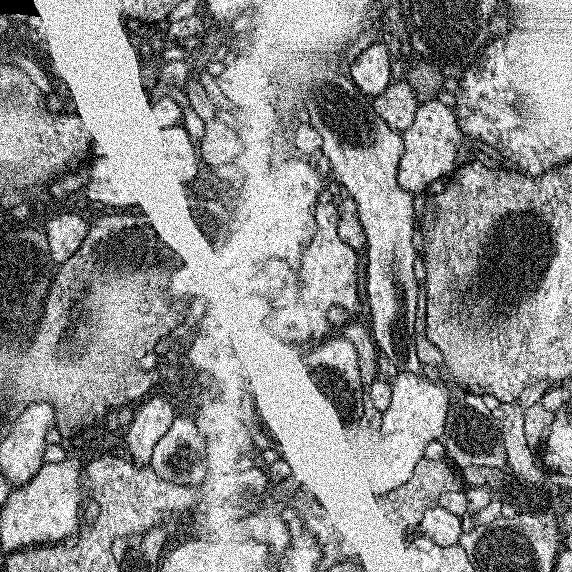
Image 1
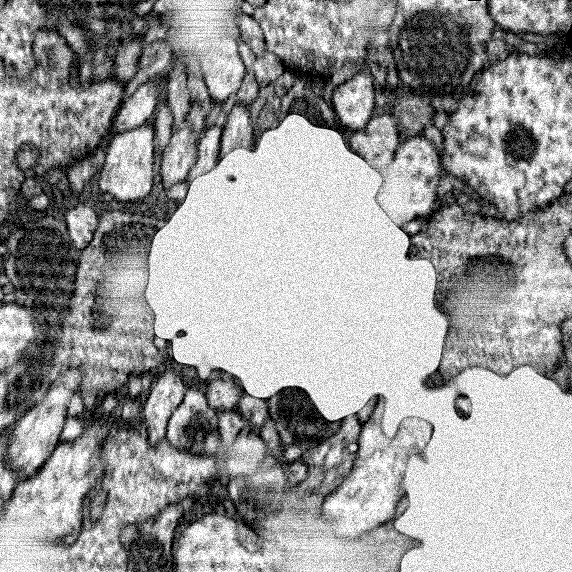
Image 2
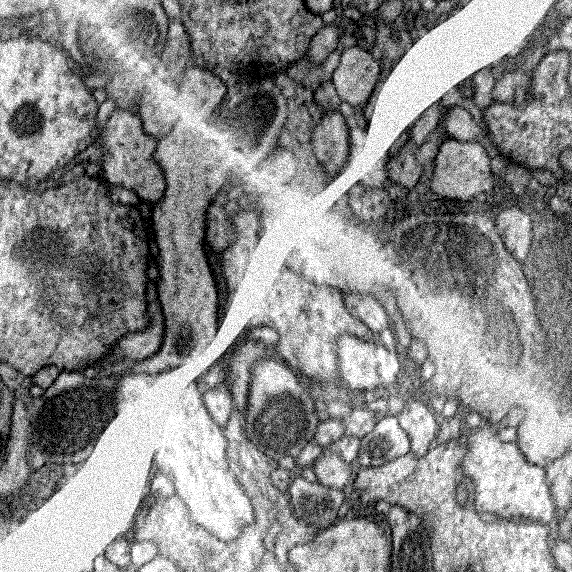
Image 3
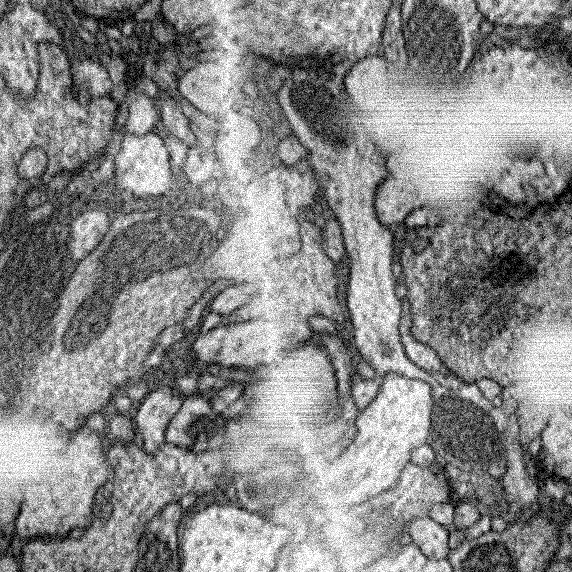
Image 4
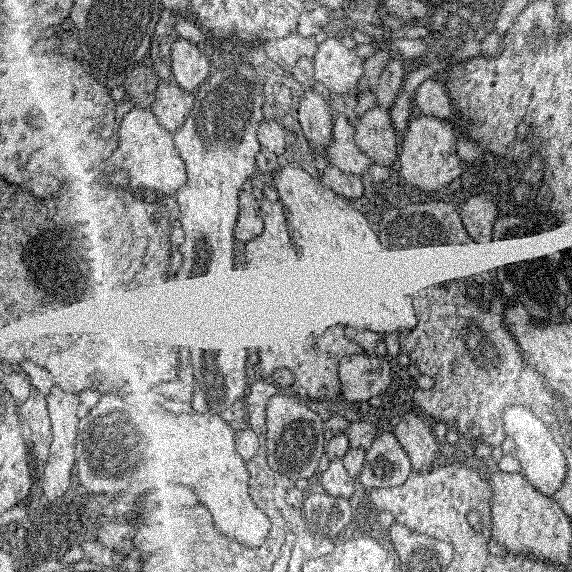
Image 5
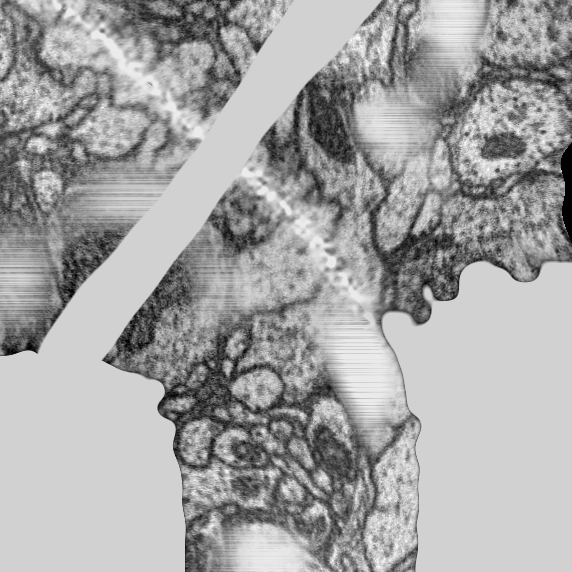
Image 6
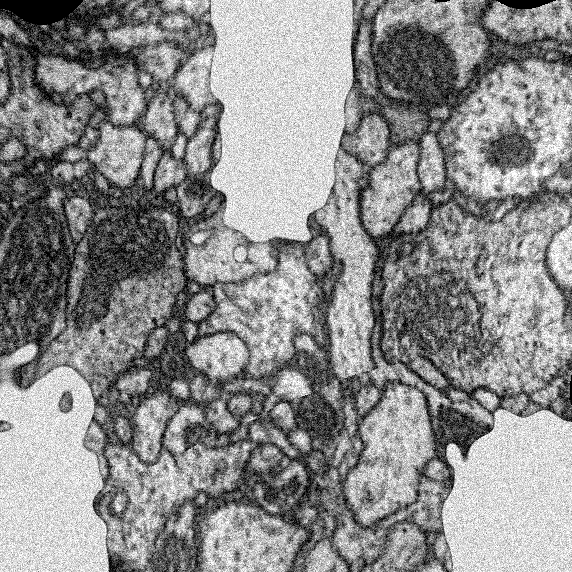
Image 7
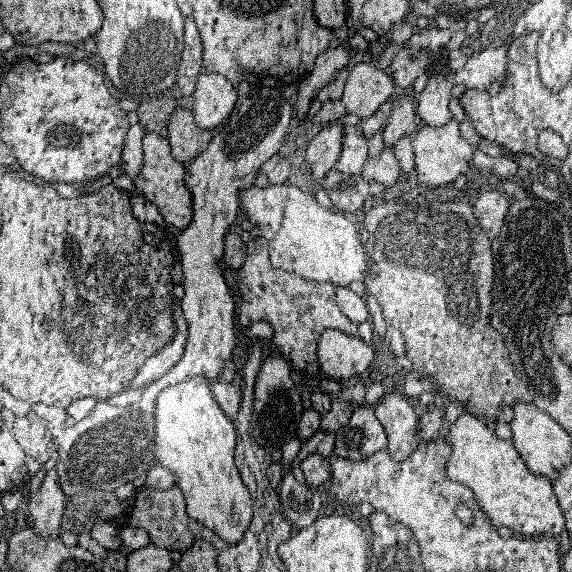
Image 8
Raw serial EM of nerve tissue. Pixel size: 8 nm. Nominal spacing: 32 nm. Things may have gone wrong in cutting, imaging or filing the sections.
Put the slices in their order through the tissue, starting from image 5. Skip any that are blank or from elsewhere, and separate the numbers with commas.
5, 1, 2, 3, 4, 8, 7, 6

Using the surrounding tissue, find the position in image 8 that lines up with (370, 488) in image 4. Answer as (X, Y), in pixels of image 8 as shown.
(214, 521)

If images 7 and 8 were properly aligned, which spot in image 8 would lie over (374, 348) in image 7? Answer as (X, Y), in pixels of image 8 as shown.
(184, 332)

